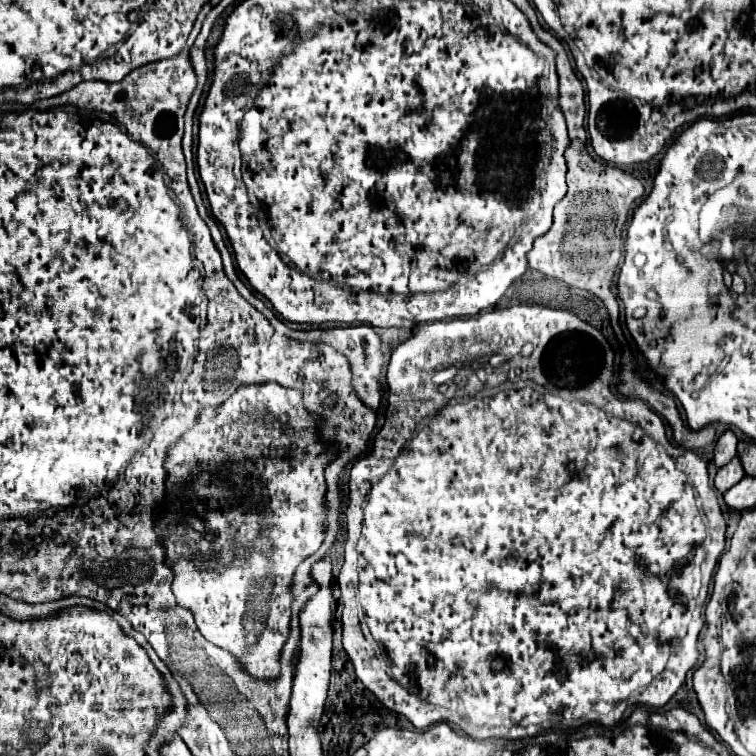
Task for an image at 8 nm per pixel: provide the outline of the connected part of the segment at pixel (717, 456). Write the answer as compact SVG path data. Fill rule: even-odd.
M726 431L716 441L716 447L714 447L714 465L716 467L724 467L726 463L730 463L736 457L736 443L738 443L738 439L732 431Z

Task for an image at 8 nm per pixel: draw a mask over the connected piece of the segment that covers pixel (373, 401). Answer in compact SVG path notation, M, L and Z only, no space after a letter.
M218 5L216 9L214 9L214 13L208 13L208 17L204 19L204 25L202 25L202 41L196 41L196 49L190 49L190 63L192 63L192 67L194 67L194 71L196 71L196 75L198 75L198 85L196 85L196 89L194 89L194 93L192 93L192 97L190 97L190 103L188 103L188 109L186 109L186 131L184 131L184 141L182 141L182 147L184 147L184 155L186 155L186 165L188 165L188 185L190 185L190 191L192 191L192 197L194 197L194 201L196 201L196 207L198 207L198 213L200 213L200 217L204 219L204 223L208 225L208 229L210 229L210 235L212 235L212 241L216 243L216 247L218 247L218 251L220 251L220 255L222 255L222 261L224 261L224 271L226 271L226 275L228 275L228 279L234 283L234 287L238 289L238 293L246 299L246 301L250 301L250 305L254 305L268 321L270 321L270 325L278 331L278 333L282 333L282 335L286 335L288 339L296 339L296 341L308 341L308 343L326 343L326 345L330 345L332 349L336 349L336 351L340 351L342 355L346 355L346 359L348 359L348 363L350 363L350 371L352 371L352 383L354 383L354 393L358 395L358 399L366 405L366 407L370 407L370 409L378 409L378 405L380 405L380 389L378 389L378 383L380 383L380 373L382 373L382 351L380 351L380 335L376 333L376 329L374 327L368 327L368 325L354 325L354 327L336 327L336 329L310 329L310 331L298 331L298 329L292 329L288 323L284 323L284 321L280 321L272 311L270 311L270 307L264 303L264 301L260 301L258 297L254 297L254 293L240 281L240 277L236 275L236 271L234 271L234 265L232 265L232 257L230 257L230 251L226 249L226 243L224 243L224 237L222 237L222 233L220 233L220 229L218 229L218 225L216 225L216 221L208 215L208 210L204 207L204 201L202 195L200 195L200 187L198 187L198 181L196 181L195 175L195 163L193 158L193 119L196 112L196 107L198 107L198 99L200 99L200 95L202 95L202 87L204 87L204 83L206 83L206 55L204 55L204 45L206 45L206 39L208 39L208 35L210 35L210 29L212 29L212 25L214 25L214 21L216 21L216 17L222 13L220 11L222 7Z

